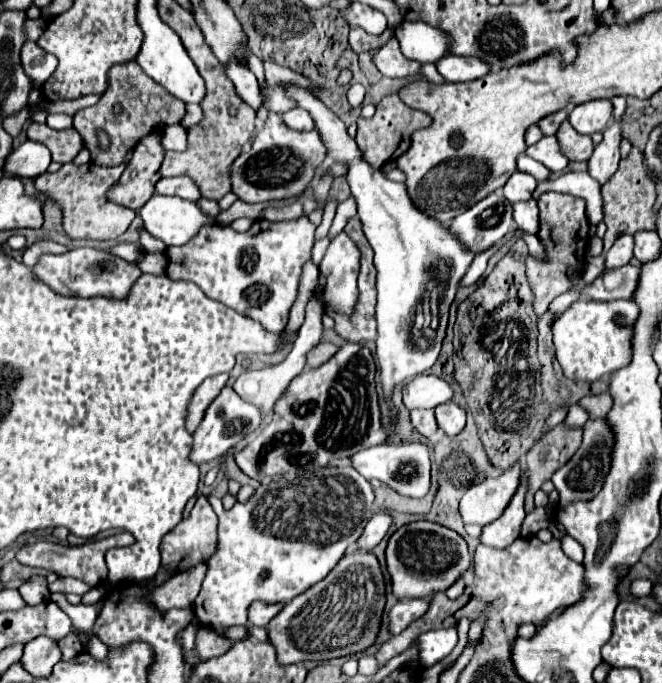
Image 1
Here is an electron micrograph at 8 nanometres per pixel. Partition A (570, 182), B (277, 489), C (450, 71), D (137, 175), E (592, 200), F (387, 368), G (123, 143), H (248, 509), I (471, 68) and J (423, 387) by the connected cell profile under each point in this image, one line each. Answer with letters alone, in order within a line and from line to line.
A E
B H
C I
D
F
G
J

